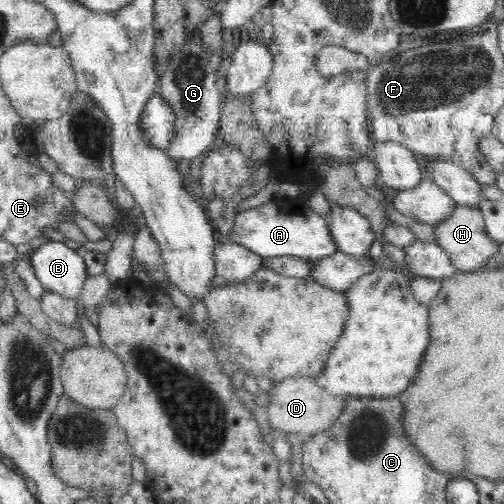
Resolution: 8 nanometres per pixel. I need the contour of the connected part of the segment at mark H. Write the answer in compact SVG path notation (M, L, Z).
M457 205L446 221L436 225L436 228L435 243L450 256L457 271L478 271L485 267L490 257L499 252L499 244L488 236L485 220L476 206Z

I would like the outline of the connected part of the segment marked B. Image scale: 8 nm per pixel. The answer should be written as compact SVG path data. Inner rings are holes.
M48 241L41 245L36 251L27 256L33 265L36 277L40 280L45 291L60 294L65 298L77 299L87 281L88 274L83 253L72 250L64 242Z

